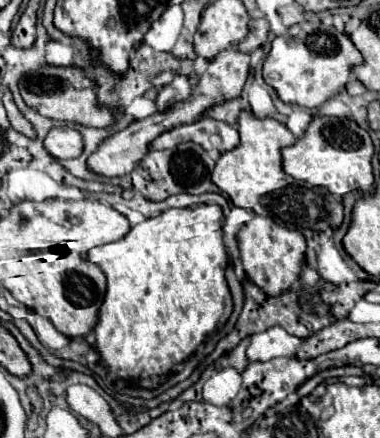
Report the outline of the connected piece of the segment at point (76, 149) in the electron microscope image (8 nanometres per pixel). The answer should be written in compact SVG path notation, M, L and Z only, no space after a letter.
M55 127L45 137L45 149L57 159L75 159L83 153L83 135L73 127Z

